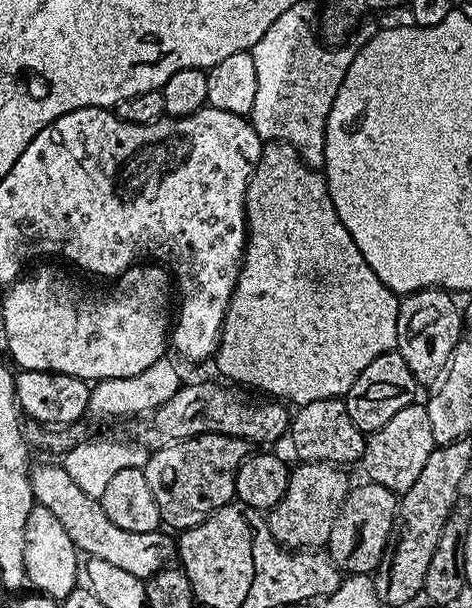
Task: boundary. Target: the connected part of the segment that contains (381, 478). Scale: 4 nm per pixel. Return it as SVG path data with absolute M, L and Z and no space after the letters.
M413 402L397 411L380 429L367 435L366 449L360 461L360 468L366 471L365 479L371 484L379 484L396 494L412 490L420 470L428 463L428 454L435 450L432 438L432 423L428 418L425 403Z

